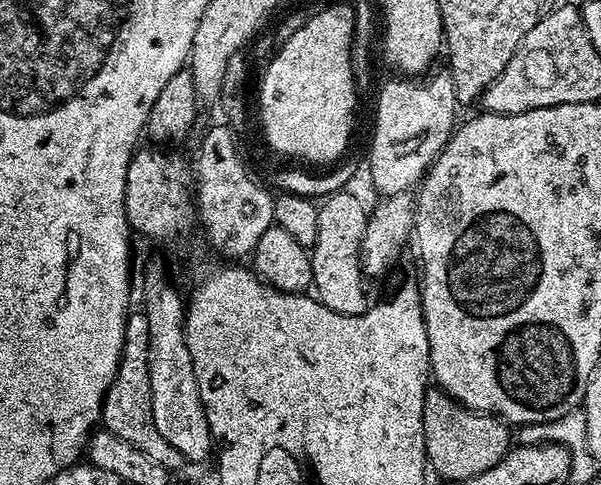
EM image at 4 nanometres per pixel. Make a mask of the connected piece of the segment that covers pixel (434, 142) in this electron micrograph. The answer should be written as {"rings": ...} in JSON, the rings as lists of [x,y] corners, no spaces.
{"rings":[[[448,71],[441,72],[438,76],[429,76],[426,80],[387,81],[377,96],[377,121],[373,124],[373,145],[369,148],[369,176],[373,179],[374,186],[385,192],[386,197],[391,197],[406,193],[406,189],[417,179],[420,181],[450,143],[457,111],[459,105],[455,86]]]}

